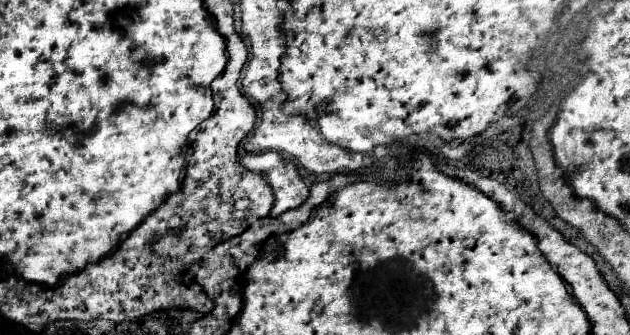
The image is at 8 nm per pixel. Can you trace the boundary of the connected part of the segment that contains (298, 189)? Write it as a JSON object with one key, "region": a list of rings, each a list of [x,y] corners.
{"region":[[[261,152],[261,154],[245,154],[241,164],[247,170],[255,170],[263,174],[269,184],[273,186],[275,204],[273,204],[273,218],[287,210],[299,208],[307,196],[309,188],[297,172],[297,166],[291,160],[285,160],[279,152]]]}

